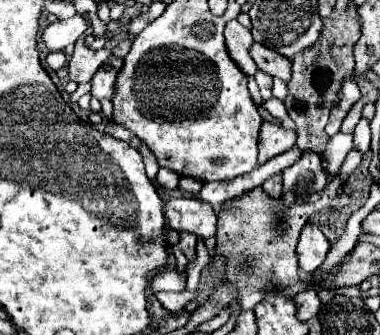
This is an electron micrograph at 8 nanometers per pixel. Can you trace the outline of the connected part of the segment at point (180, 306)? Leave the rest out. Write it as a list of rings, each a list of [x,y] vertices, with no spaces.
[[[184,290],[177,293],[160,291],[156,293],[156,297],[167,310],[177,313],[181,312],[189,301],[196,299],[197,291]]]

